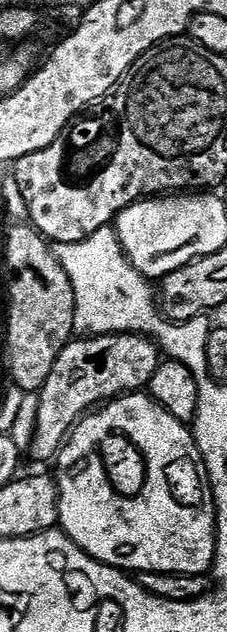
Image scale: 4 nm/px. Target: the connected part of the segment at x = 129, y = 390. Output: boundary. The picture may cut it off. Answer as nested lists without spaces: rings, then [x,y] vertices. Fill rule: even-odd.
[[[101,334],[83,336],[68,342],[61,356],[57,356],[57,364],[53,364],[49,380],[45,380],[42,390],[38,391],[37,428],[31,441],[30,457],[35,457],[39,462],[47,462],[50,458],[52,461],[62,450],[64,442],[80,418],[122,395],[133,394],[150,387],[151,377],[153,372],[157,372],[160,361],[161,351],[158,345],[142,334]]]

